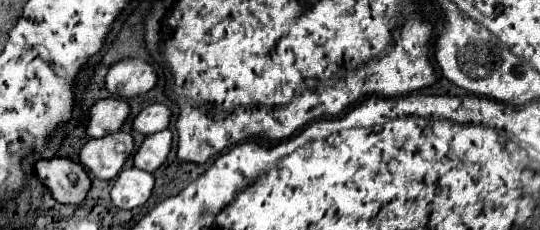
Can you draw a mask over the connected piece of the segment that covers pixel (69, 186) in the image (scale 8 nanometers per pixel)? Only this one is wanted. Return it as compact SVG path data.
M41 158L35 162L35 174L61 204L79 204L91 186L83 166L69 158Z

